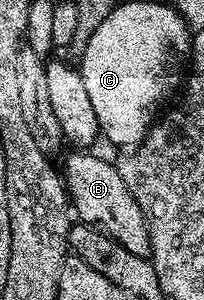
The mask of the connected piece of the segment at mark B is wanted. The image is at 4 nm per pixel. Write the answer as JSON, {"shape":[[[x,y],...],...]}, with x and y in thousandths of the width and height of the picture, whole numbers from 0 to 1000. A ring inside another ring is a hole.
{"shape":[[[338,507],[324,510],[319,567],[309,553],[309,603],[319,643],[338,650],[353,697],[402,743],[495,767],[525,787],[544,787],[623,840],[657,853],[730,860],[750,843],[740,827],[740,787],[730,750],[623,613],[603,613],[603,587],[583,587],[569,550],[515,527],[471,527],[456,507]]]}

